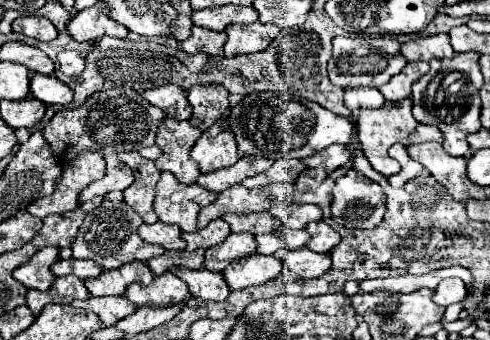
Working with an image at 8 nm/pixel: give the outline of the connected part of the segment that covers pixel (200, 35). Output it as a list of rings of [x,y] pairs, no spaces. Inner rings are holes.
[[[193,27],[193,35],[181,43],[185,53],[207,53],[207,55],[223,55],[223,45],[227,41],[225,31],[211,31],[205,27]]]

